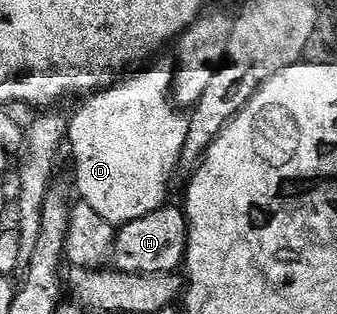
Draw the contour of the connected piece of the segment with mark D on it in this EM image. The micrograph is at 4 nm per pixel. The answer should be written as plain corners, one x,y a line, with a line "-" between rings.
169,63
151,66
137,69
115,86
93,93
85,101
89,102
71,115
68,124
66,142
69,147
72,145
77,195
102,220
117,228
165,206
186,144
190,118
172,100

